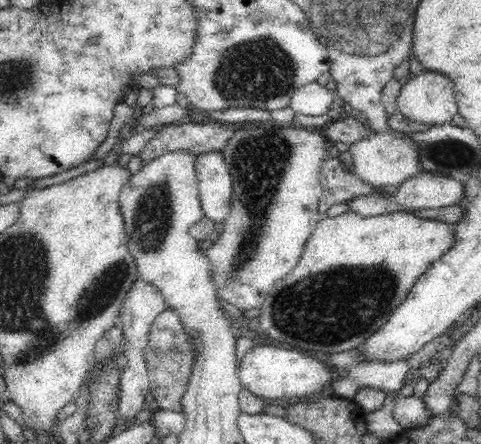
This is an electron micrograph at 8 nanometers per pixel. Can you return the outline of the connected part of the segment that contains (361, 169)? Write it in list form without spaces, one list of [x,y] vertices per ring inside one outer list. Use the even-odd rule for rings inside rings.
[[[391,128],[382,132],[371,132],[369,137],[348,146],[347,150],[353,158],[353,175],[377,189],[388,186],[401,187],[421,172],[417,160],[417,144],[395,136]]]

